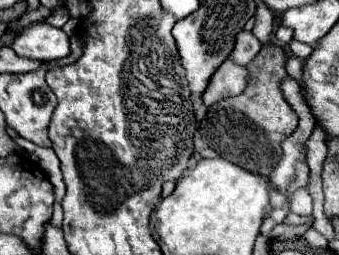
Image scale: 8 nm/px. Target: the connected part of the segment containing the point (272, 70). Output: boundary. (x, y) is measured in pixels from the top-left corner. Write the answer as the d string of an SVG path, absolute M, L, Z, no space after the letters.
M266 45L260 53L246 65L248 85L238 97L226 97L208 107L204 121L200 123L200 135L220 157L238 163L240 167L268 177L272 167L280 161L280 143L294 133L298 127L298 115L286 103L280 83L286 79L288 55L276 45Z

